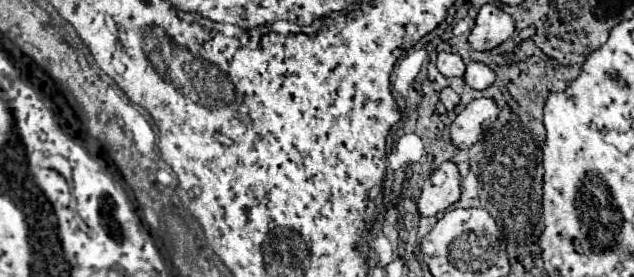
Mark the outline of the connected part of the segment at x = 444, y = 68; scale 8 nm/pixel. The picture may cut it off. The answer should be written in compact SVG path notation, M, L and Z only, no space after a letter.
M439 53L435 65L445 77L463 77L465 73L465 63L457 53Z

